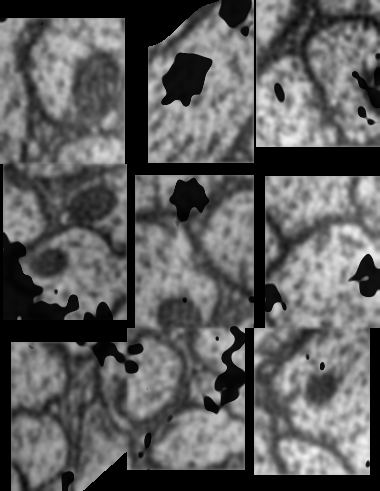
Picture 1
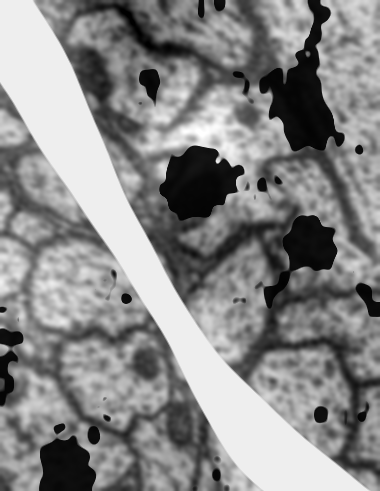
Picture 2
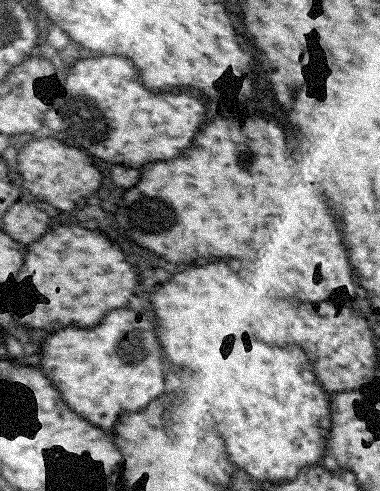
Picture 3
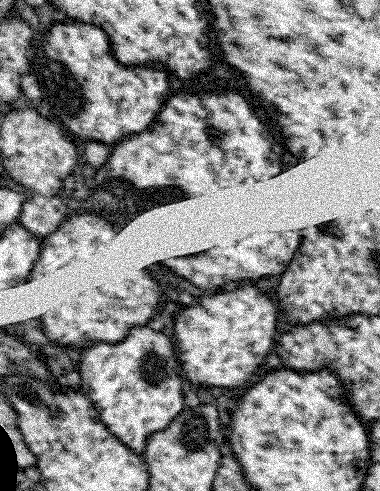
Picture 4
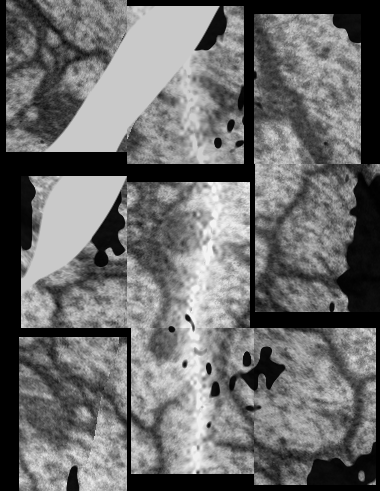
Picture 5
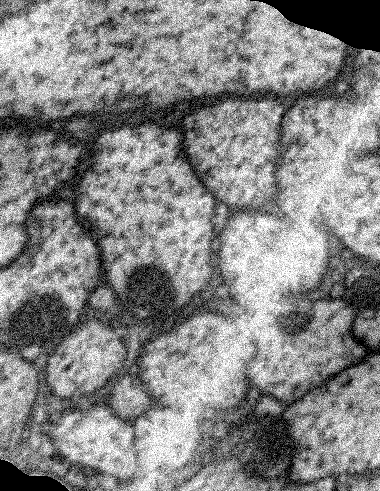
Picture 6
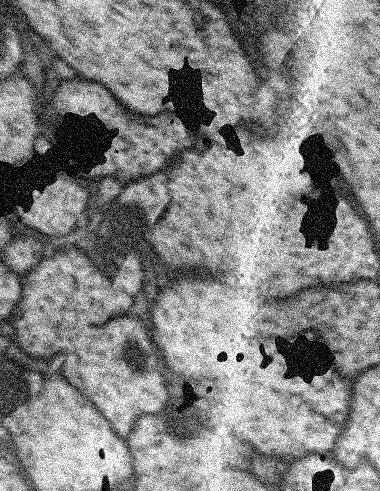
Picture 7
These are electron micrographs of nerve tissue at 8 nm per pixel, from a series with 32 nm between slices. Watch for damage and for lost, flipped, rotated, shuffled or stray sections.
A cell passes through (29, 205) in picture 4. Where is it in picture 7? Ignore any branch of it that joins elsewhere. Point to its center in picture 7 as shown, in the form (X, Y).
(22, 255)

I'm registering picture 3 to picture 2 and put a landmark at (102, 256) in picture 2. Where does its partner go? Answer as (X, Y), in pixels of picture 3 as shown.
(83, 237)

